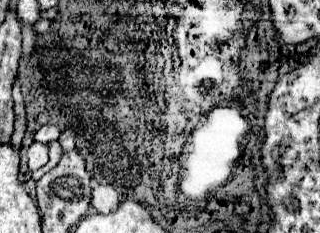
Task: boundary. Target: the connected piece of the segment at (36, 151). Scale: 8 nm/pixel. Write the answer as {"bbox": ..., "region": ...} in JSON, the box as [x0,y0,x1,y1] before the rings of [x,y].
{"bbox":[27,143,49,171],"region":[[[33,143],[29,147],[29,151],[27,151],[27,167],[29,167],[29,171],[37,171],[47,161],[49,161],[49,149],[47,149],[47,145]]]}

